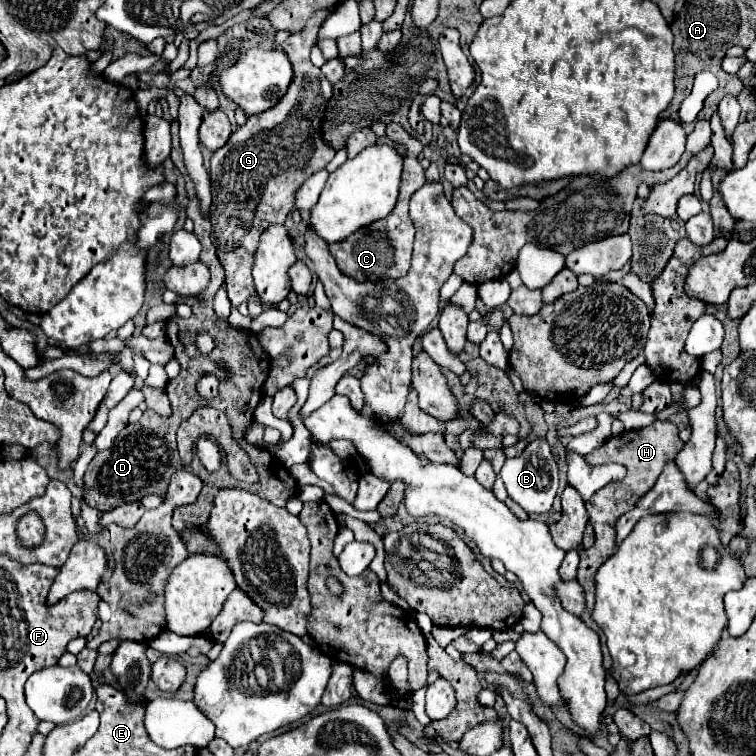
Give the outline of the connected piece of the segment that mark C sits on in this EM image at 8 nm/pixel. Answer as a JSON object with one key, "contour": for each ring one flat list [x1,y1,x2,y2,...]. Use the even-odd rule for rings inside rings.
{"contour":[[390,123,386,127,386,135,394,143,406,143,406,147,408,147,408,153,404,157,406,163,404,163,404,173,402,173,400,197,398,197,398,203,396,203,394,211,388,217,384,217,380,221,374,221,372,225,366,225,366,227,354,231,344,241,330,245,330,253,334,255,334,259,338,263,338,269,344,275,348,275,348,277,352,277,356,281,380,283,380,281,384,281,384,277,386,279,398,279,398,277,404,277,404,273,408,273,408,269,410,269,414,225,412,225,412,219,408,215,408,203,410,203,412,193,418,191,426,183,424,169,422,169,422,165,418,161,418,155,422,153,424,145,414,135,410,135,402,125,398,125,398,123]]}

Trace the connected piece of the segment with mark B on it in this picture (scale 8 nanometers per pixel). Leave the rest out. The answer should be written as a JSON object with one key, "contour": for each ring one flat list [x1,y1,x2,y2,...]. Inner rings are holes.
{"contour":[[536,437,528,447,522,451,522,455,506,459,504,467,500,469,500,477,506,485,506,491,510,499,514,499,520,507,524,507,528,513,548,513,552,507,552,501,558,491,558,465,550,453,550,445,544,437]]}

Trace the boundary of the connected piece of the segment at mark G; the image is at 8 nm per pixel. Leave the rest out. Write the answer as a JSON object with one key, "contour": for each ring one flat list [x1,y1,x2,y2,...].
{"contour":[[310,21,300,33,290,35,282,47,288,53,294,65,294,81,288,87,288,93,274,105,272,109,250,115,246,125,236,127,224,147,216,149,210,159,210,181,212,181,212,207,210,207,210,221,212,221,212,239,216,243,216,253,220,263,226,271,227,294,254,293,252,281,252,265,254,253,258,249,258,237,268,225,284,223,286,215,294,209,296,193,304,185,304,181,314,175,316,171,324,169,330,159,336,155,336,149,328,145,322,137,322,117,332,99,332,83,324,77,324,73,312,65,310,49,316,43,316,35,320,29,320,21]]}

